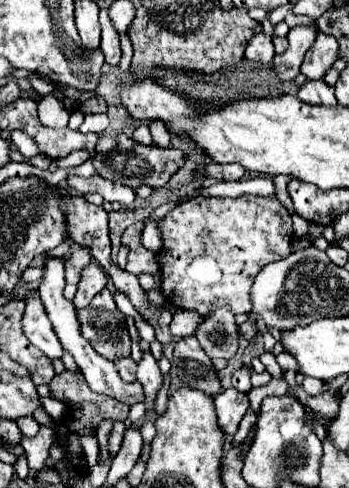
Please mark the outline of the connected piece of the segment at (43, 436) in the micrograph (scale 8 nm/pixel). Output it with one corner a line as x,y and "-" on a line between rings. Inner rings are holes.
41,426
39,434
35,438
23,436
21,442
23,442
23,450
27,452
27,460
31,464
29,468
33,468
33,470
45,468
45,460
49,458
49,448
55,442
55,430

